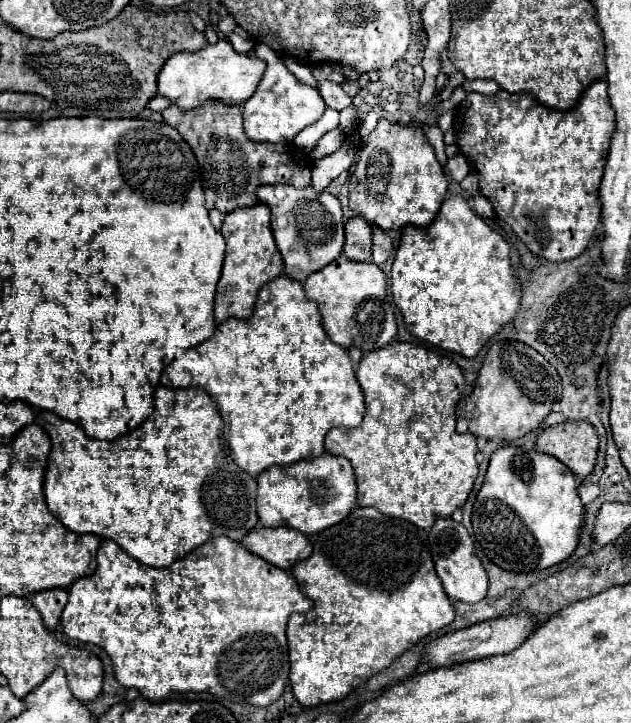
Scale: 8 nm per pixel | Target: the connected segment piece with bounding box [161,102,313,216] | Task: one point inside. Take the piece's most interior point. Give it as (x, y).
(232, 167)

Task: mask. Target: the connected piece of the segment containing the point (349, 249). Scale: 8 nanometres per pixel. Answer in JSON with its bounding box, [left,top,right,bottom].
[343,216,371,262]

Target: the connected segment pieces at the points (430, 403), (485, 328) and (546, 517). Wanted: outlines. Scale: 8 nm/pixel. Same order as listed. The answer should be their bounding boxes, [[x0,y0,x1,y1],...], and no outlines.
[[325,342,479,530],[391,194,521,358],[471,446,585,572]]

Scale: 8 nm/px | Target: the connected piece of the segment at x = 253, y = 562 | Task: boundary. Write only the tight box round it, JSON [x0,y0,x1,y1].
[61,538,313,704]

